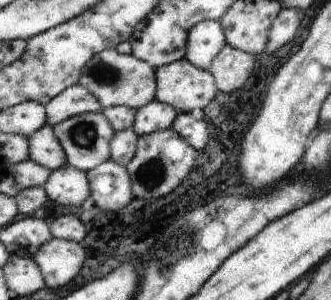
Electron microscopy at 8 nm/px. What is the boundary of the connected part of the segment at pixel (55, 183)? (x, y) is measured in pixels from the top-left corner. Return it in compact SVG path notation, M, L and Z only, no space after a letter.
M70 165L53 171L53 177L45 188L50 200L74 207L82 207L86 199L93 195L89 172Z

